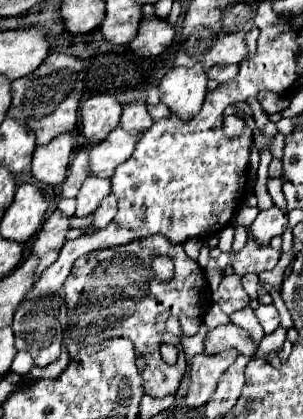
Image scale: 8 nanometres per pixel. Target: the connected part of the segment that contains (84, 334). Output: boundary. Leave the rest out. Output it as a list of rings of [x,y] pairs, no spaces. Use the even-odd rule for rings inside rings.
[[[150,234],[148,238],[134,240],[124,246],[84,254],[74,262],[62,294],[68,308],[64,346],[70,358],[74,358],[84,346],[100,344],[108,338],[128,338],[136,350],[136,366],[142,376],[144,394],[152,398],[176,394],[186,372],[186,356],[184,350],[178,348],[180,354],[174,366],[162,362],[160,346],[164,342],[180,346],[180,338],[166,332],[166,318],[170,314],[178,316],[182,324],[182,336],[194,336],[204,322],[204,314],[212,306],[212,290],[206,280],[206,272],[202,272],[198,262],[186,256],[182,244],[172,244],[168,238],[162,238],[162,234]],[[156,254],[174,256],[176,276],[172,282],[164,284],[152,278],[150,260]]]

